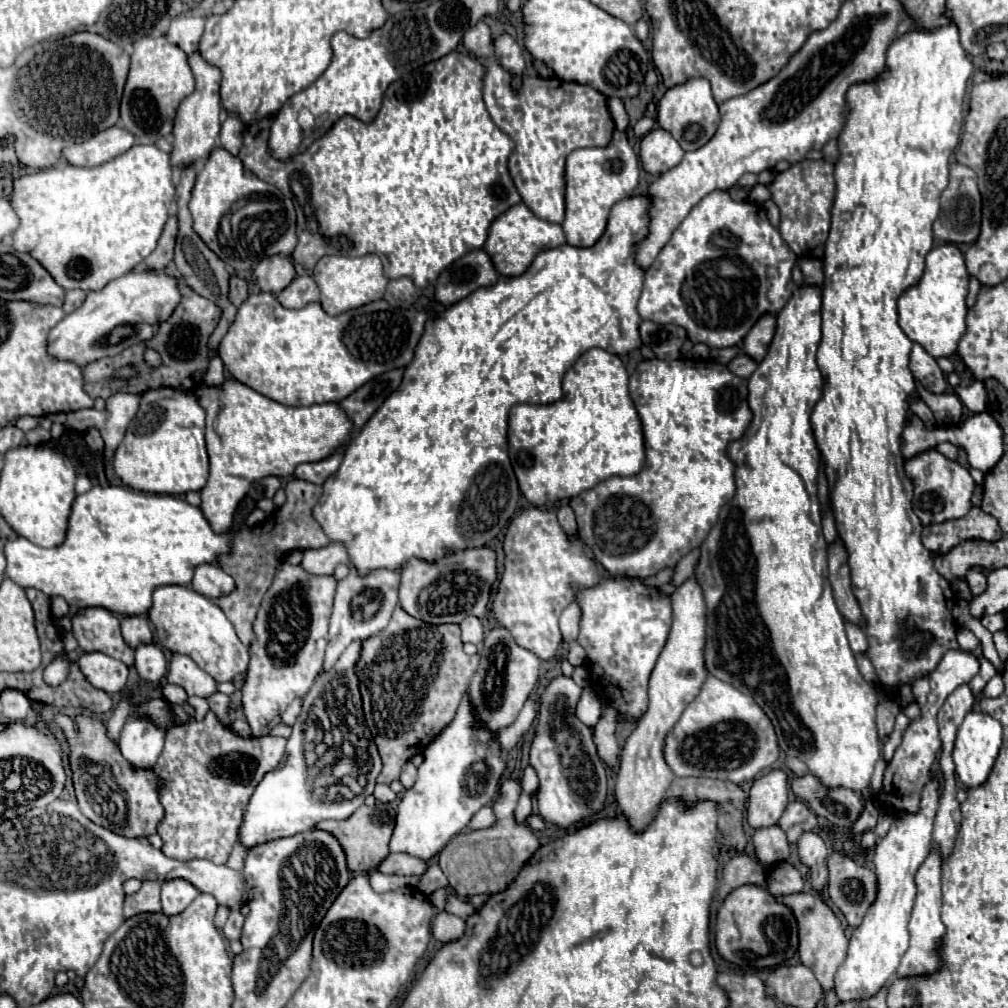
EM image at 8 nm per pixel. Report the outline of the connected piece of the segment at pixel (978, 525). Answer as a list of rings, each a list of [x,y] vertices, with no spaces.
[[[973,507],[961,519],[951,519],[945,523],[923,527],[923,545],[937,555],[947,553],[969,539],[995,543],[1001,539],[1001,527],[995,521],[995,517],[985,513],[981,507]]]

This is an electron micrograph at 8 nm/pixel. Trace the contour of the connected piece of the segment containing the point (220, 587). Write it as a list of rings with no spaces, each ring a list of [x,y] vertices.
[[[213,563],[197,565],[191,585],[193,585],[193,589],[195,589],[197,593],[203,593],[203,595],[209,597],[209,599],[227,595],[227,593],[231,593],[231,589],[235,587],[233,579],[231,579],[227,573],[223,573],[223,571],[221,571],[217,565],[213,565]]]

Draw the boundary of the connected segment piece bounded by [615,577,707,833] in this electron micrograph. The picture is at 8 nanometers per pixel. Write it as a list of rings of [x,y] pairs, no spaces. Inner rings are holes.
[[[691,577],[675,589],[671,595],[673,605],[673,623],[669,629],[667,643],[655,663],[655,669],[649,679],[649,707],[639,719],[635,731],[623,745],[621,751],[621,769],[617,775],[615,797],[619,803],[619,813],[627,819],[629,827],[637,833],[645,831],[663,799],[663,793],[673,781],[673,773],[663,759],[663,739],[671,727],[679,721],[683,709],[699,693],[707,671],[703,665],[703,645],[705,645],[705,603],[703,593]]]

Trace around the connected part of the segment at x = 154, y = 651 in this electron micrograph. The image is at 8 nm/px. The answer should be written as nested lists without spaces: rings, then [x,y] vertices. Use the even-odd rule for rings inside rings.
[[[143,643],[135,649],[135,669],[143,679],[157,683],[167,671],[167,659],[155,643]]]

